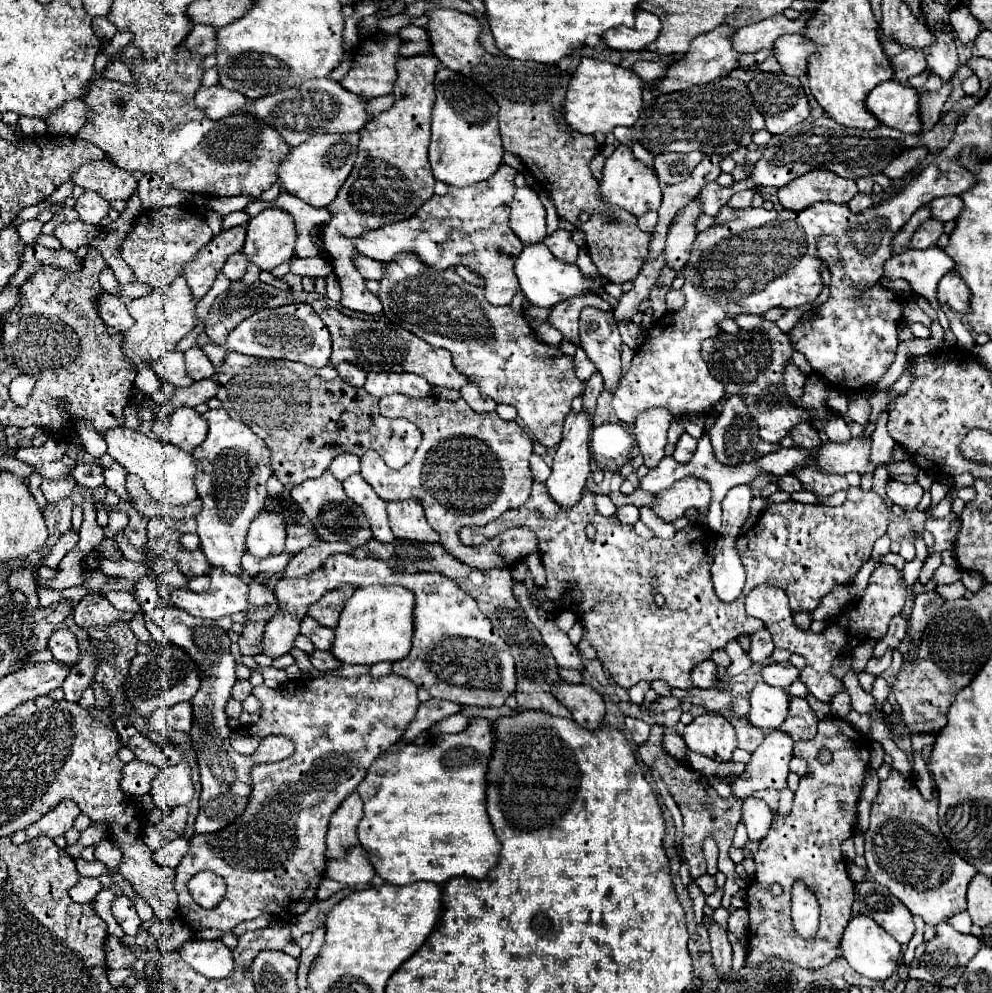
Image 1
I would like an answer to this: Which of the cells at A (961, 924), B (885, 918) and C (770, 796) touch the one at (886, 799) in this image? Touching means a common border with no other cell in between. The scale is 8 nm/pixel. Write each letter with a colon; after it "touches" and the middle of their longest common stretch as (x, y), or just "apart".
A: touches (955, 915)
B: touches (892, 894)
C: apart

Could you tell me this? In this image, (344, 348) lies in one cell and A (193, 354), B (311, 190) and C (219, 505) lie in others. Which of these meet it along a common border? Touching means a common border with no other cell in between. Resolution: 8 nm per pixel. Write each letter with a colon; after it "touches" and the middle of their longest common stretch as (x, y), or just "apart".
A: apart
B: apart
C: apart

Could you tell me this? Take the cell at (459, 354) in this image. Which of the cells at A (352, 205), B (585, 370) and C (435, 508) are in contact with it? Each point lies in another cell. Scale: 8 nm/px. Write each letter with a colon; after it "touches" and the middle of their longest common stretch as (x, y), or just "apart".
A: touches (381, 304)
B: touches (574, 371)
C: touches (526, 429)

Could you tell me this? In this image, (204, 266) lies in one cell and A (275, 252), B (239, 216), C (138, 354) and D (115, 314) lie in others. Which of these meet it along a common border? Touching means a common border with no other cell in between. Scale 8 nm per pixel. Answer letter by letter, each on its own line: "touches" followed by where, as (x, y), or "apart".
A: touches (245, 237)
B: touches (232, 226)
C: touches (190, 288)
D: apart

